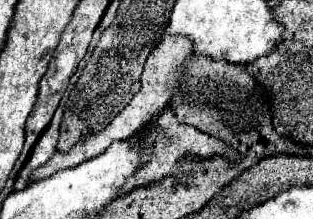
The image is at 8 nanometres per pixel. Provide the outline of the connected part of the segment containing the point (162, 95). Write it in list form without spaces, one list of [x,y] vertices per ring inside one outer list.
[[[165,33],[161,43],[149,53],[147,61],[145,61],[145,69],[143,69],[143,75],[141,75],[141,89],[139,93],[135,93],[135,97],[131,99],[131,103],[97,135],[89,135],[81,141],[77,141],[73,145],[71,151],[67,153],[55,153],[45,165],[41,165],[35,173],[33,173],[33,181],[37,179],[47,179],[51,175],[55,175],[57,171],[61,169],[67,169],[67,167],[75,167],[83,161],[89,161],[93,157],[97,157],[99,153],[103,153],[113,141],[127,141],[129,137],[133,137],[145,123],[149,123],[153,117],[157,117],[161,113],[161,109],[167,105],[171,93],[175,91],[177,87],[177,79],[181,75],[181,61],[193,53],[193,41],[189,37],[183,37],[183,35],[171,35],[171,33]]]

